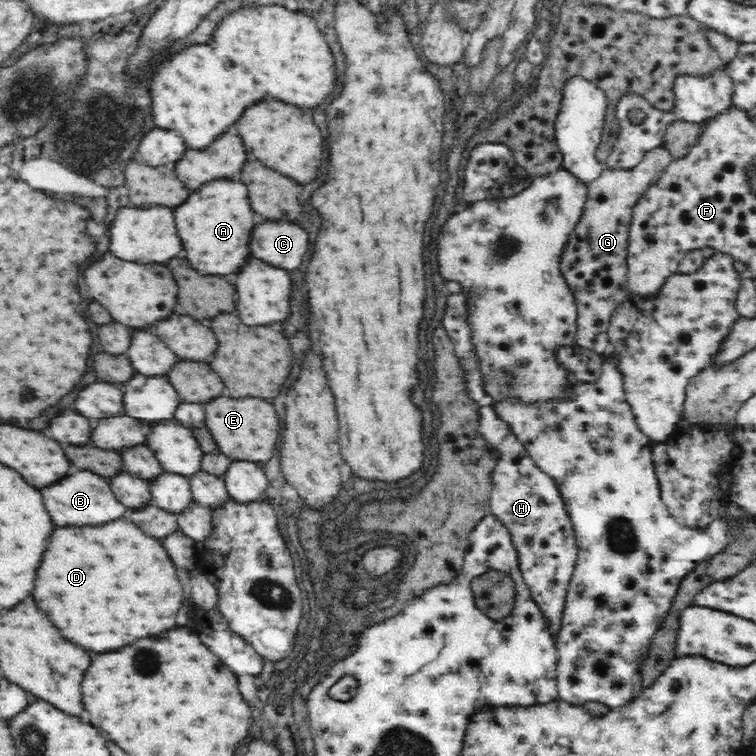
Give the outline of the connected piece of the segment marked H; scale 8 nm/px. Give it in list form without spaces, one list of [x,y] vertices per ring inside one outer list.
[[[484,402],[479,410],[482,435],[497,448],[499,454],[492,474],[494,490],[489,500],[489,504],[492,504],[491,512],[508,527],[518,549],[523,580],[526,580],[534,601],[542,606],[544,614],[552,620],[554,630],[558,630],[564,600],[568,594],[568,582],[578,556],[572,522],[554,480],[532,462],[524,445],[510,433],[507,424],[497,417],[488,402]]]

